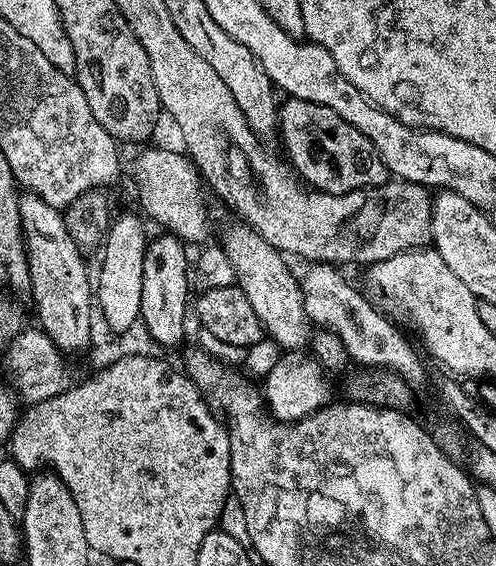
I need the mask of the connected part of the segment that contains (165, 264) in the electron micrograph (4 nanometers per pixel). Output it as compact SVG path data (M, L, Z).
M172 234L148 243L143 262L142 297L140 298L140 319L150 336L159 344L173 348L179 345L185 336L185 314L187 296L191 288L191 266L187 264L187 248L184 241Z

